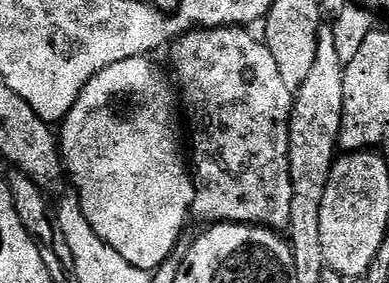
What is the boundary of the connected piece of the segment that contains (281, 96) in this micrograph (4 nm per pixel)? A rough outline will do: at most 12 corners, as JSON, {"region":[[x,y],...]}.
{"region":[[261,37],[169,47],[193,217],[282,232],[290,114]]}

